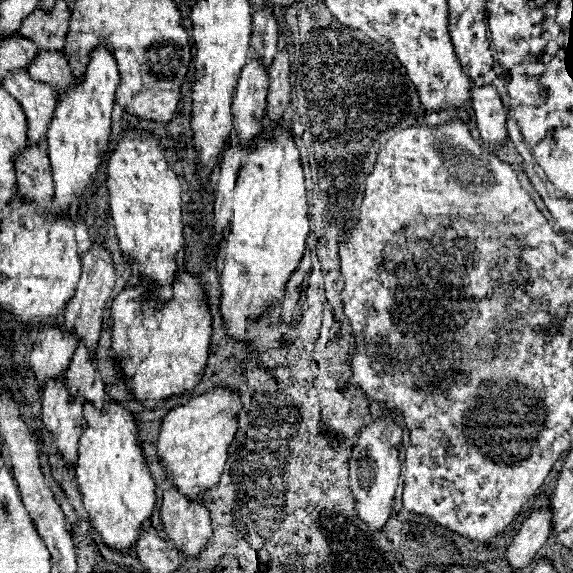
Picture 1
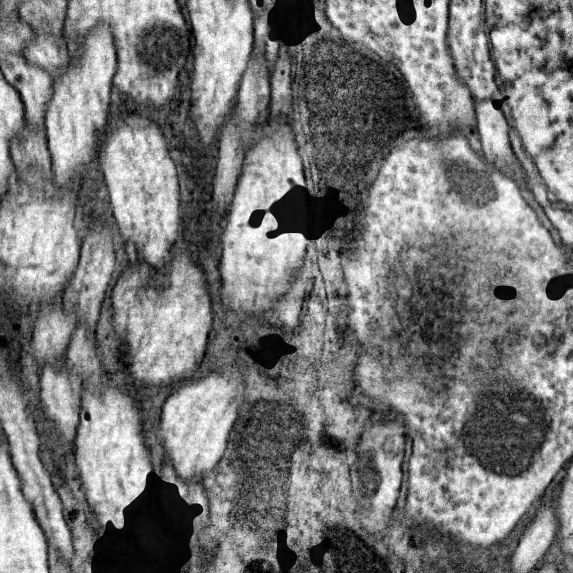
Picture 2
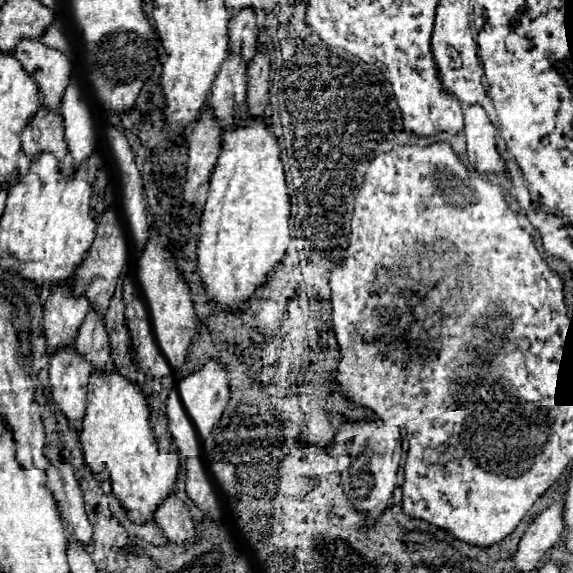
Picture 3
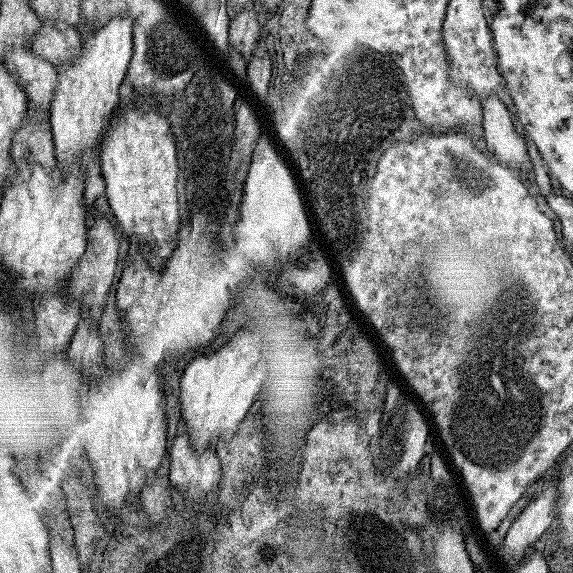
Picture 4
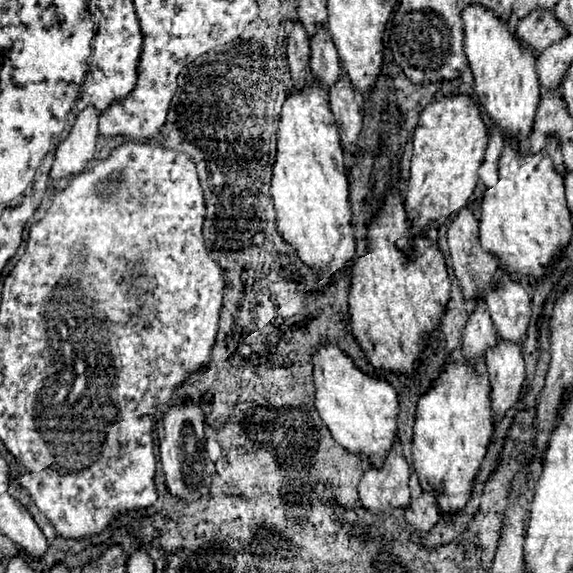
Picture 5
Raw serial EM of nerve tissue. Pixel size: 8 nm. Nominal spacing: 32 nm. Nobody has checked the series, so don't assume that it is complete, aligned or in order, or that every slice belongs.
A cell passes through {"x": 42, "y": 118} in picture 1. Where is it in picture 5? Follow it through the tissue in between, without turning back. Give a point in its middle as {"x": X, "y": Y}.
{"x": 551, "y": 65}

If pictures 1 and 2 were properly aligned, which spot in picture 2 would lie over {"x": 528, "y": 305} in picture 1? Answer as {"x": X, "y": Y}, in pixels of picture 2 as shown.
{"x": 530, "y": 316}

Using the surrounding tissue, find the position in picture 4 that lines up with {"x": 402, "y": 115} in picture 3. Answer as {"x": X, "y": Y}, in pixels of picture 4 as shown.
{"x": 415, "y": 102}

